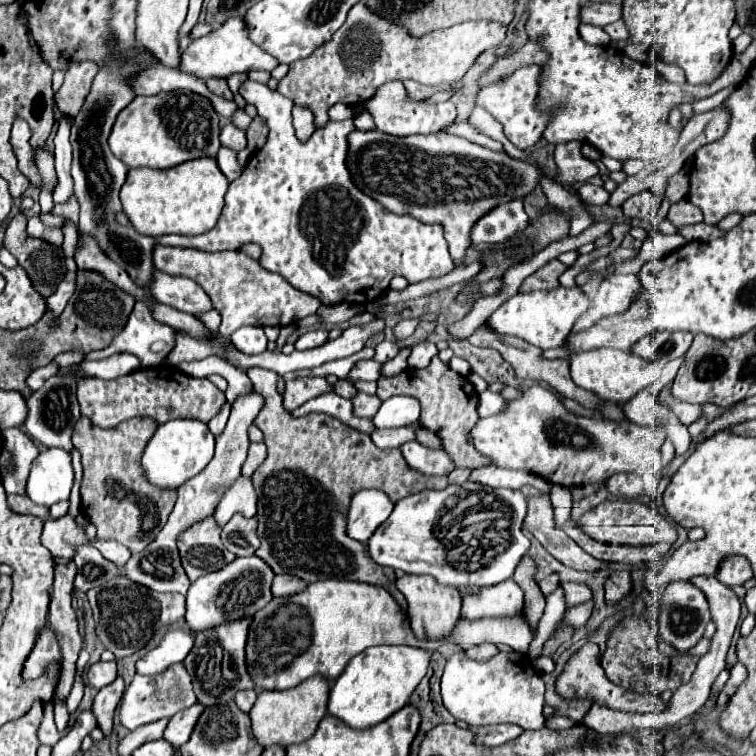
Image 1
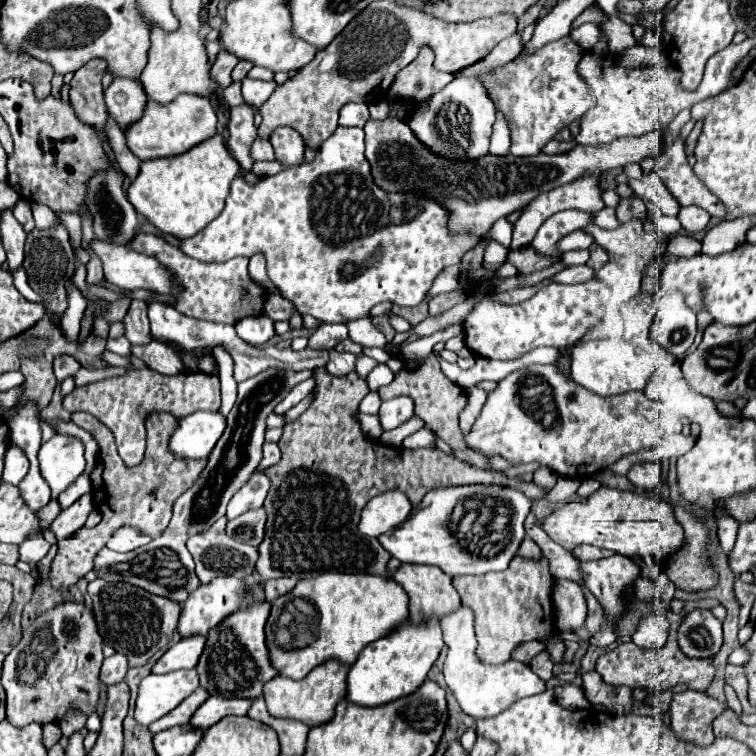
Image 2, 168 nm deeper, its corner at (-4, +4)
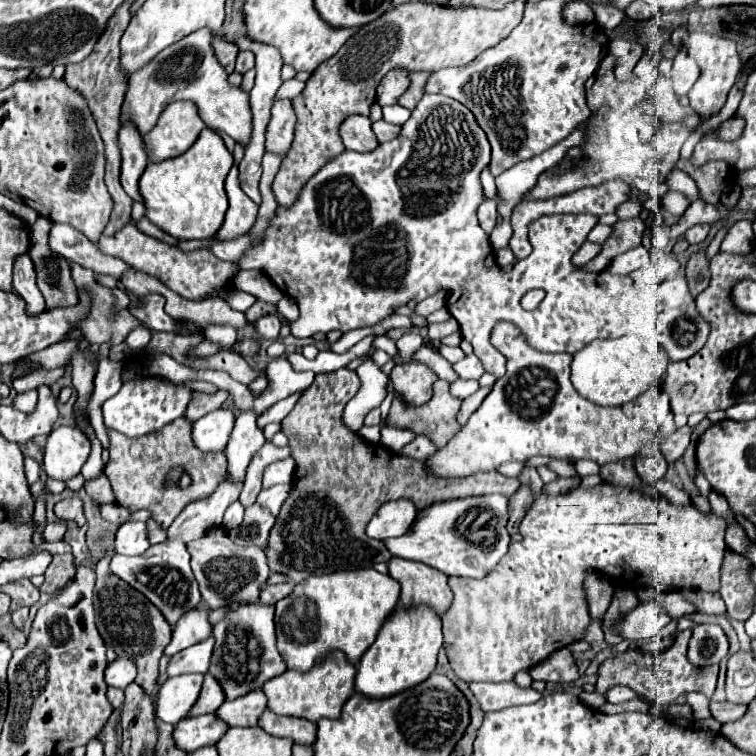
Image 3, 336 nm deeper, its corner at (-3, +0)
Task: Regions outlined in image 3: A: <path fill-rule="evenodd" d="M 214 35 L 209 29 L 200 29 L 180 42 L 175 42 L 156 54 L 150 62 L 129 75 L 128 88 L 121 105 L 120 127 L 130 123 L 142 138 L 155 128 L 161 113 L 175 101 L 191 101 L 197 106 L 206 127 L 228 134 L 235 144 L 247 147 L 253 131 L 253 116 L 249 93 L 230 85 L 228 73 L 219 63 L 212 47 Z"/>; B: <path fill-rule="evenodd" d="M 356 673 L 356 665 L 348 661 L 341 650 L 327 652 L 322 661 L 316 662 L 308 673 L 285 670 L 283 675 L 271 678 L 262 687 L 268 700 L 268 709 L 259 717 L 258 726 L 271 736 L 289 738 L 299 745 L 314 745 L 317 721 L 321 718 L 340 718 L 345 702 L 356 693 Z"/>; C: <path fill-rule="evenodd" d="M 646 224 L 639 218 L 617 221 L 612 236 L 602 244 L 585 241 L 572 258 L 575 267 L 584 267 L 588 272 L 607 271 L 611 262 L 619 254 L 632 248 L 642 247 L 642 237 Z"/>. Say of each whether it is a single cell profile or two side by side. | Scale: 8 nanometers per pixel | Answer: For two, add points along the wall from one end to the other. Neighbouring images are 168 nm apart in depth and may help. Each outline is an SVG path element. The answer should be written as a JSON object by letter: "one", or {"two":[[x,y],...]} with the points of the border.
{"A":"one","B":{"two":[[268,709],[275,713],[304,717],[316,723]]},"C":{"two":[[602,245],[599,253],[583,266]]}}

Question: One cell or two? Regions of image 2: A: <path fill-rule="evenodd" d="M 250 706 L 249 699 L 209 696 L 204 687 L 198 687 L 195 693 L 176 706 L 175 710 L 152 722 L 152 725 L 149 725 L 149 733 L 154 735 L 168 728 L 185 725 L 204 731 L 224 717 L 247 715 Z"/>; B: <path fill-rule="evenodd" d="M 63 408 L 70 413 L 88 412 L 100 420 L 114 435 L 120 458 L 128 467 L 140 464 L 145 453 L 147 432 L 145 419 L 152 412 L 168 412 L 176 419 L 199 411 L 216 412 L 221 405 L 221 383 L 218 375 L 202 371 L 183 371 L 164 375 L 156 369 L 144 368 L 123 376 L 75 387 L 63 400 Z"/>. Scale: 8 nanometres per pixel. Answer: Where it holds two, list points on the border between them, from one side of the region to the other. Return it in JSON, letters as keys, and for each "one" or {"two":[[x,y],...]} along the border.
{"A":{"two":[[209,696],[191,715],[188,721],[189,724]]},"B":"one"}

